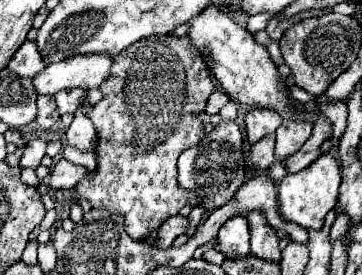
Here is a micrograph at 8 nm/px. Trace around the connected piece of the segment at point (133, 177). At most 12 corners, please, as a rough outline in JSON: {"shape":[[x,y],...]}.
{"shape":[[190,37],[112,61],[98,165],[72,201],[146,239],[184,205],[176,159],[214,81]]}

